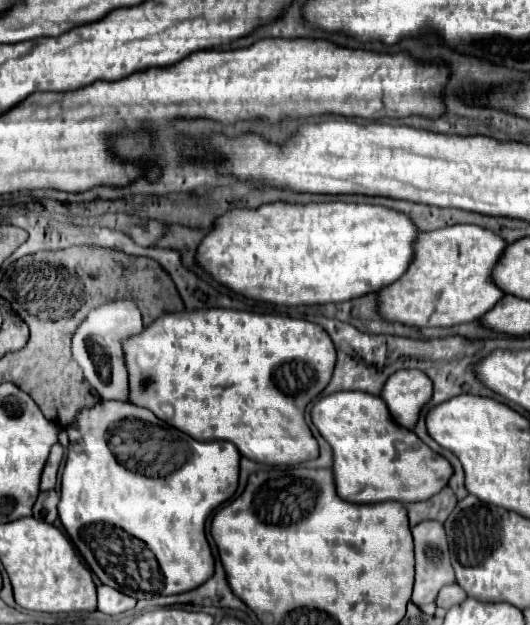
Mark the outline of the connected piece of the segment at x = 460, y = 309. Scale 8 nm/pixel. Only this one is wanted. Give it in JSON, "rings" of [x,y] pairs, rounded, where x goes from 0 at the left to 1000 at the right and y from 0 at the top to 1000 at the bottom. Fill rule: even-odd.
{"rings":[[[853,360],[796,373],[785,389],[785,408],[774,430],[736,459],[725,459],[717,466],[717,501],[732,514],[755,514],[785,523],[853,523],[864,517],[906,510],[909,504],[917,504],[917,498],[925,498],[925,491],[932,491],[955,472],[932,453],[928,440],[932,427],[951,408],[955,392],[958,389],[940,373],[902,360]]]}

